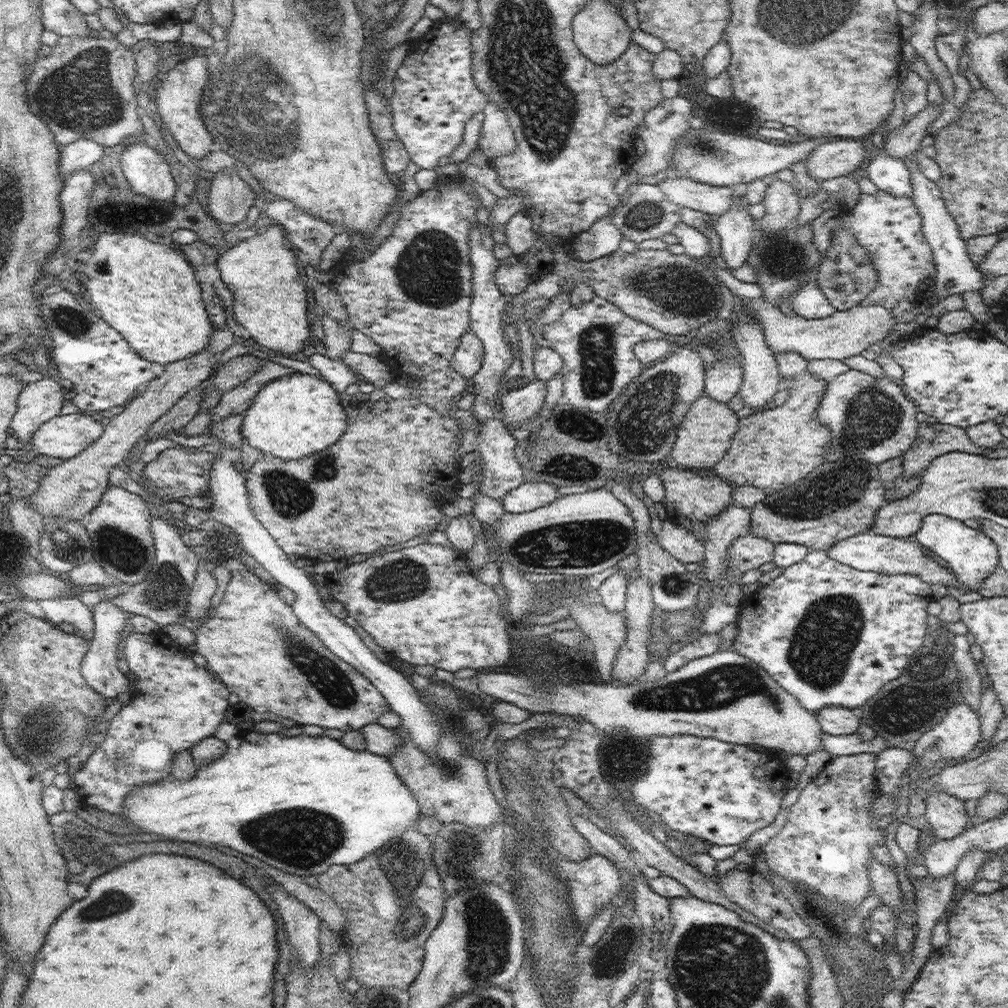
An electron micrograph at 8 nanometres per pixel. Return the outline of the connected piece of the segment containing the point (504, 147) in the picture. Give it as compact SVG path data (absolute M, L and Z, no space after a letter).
M487 102L482 112L486 117L480 132L478 148L489 160L514 153L518 142L509 126L508 116L495 102Z

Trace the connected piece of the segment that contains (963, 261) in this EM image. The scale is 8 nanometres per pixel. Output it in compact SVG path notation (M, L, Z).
M910 157L904 158L903 161L908 166L908 170L910 170L911 198L916 208L918 208L920 216L922 216L922 230L928 244L931 246L936 265L934 292L933 296L928 298L929 304L934 305L941 299L950 296L950 294L962 294L964 291L982 292L982 288L986 286L982 282L982 279L984 279L982 273L978 270L976 263L970 260L968 250L966 250L966 242L960 236L956 221L948 212L937 185L926 178L921 172L919 163L912 162Z

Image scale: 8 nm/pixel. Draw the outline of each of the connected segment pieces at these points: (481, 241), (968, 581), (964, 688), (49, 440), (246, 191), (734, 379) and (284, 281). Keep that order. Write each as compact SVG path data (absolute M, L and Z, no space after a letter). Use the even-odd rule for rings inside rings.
M478 222L470 227L468 246L470 246L470 264L472 264L472 304L470 305L469 331L481 340L484 347L484 360L480 370L472 377L473 385L470 385L470 389L476 390L476 396L466 401L466 405L474 412L476 422L480 420L482 424L486 422L486 418L494 417L496 394L504 391L503 375L513 362L513 354L504 339L505 328L501 322L506 298L494 282L494 274L499 267L498 258L494 254L494 245L491 231L486 225Z
M928 514L919 532L914 536L917 542L928 549L935 558L944 559L950 570L958 577L963 592L979 592L984 580L992 574L999 564L998 546L984 532L966 526L963 521L949 518L945 514Z
M969 635L956 636L954 643L954 663L958 671L960 692L970 708L978 710L981 702L982 680L977 670L977 662L973 660L970 645L973 641Z
M82 413L56 415L39 426L32 436L33 447L46 456L72 458L98 440L104 422Z
M218 172L211 180L209 215L222 224L242 225L248 210L257 203L256 194L237 172Z
M722 356L722 360L712 364L705 374L704 393L716 402L729 403L740 390L743 374L740 361Z
M274 224L263 234L242 239L223 250L215 262L222 282L234 296L233 311L247 338L278 354L297 353L311 342L306 289L292 251L284 227Z

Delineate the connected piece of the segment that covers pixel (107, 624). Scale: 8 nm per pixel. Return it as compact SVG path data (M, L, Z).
M106 598L102 602L91 609L94 622L94 634L92 640L89 641L89 649L81 663L81 673L86 682L94 688L98 693L102 693L108 700L117 698L118 695L124 694L128 690L132 690L129 686L126 674L122 673L118 668L118 650L122 645L122 632L126 621L132 614L126 613L124 609L114 605L113 600Z

